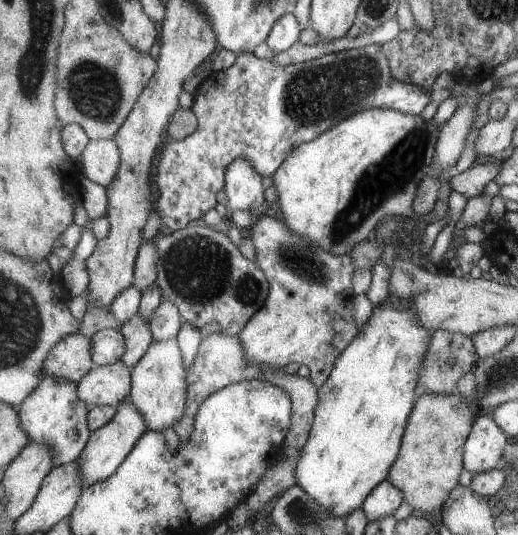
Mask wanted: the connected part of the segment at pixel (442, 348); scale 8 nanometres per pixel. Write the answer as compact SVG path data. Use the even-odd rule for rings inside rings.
M436 331L436 335L430 341L430 347L424 357L424 365L420 369L418 389L421 393L446 393L454 395L458 393L457 385L460 377L467 372L473 372L478 365L479 356L476 352L474 339L462 333L448 333L448 331Z

